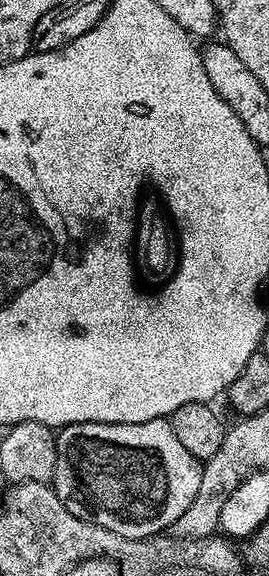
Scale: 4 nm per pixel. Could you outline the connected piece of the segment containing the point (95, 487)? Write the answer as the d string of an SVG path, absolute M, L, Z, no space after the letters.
M167 418L151 419L141 423L71 423L56 431L56 464L50 486L55 489L56 496L60 498L62 505L66 505L70 513L74 513L74 517L82 521L90 521L94 525L102 525L102 529L110 529L110 533L118 533L118 537L148 541L167 532L172 523L178 521L178 517L182 517L186 509L190 509L194 497L198 497L198 485L202 485L203 472L201 460L196 459L194 453L190 453L190 449L182 445L182 441L178 441L171 422Z

